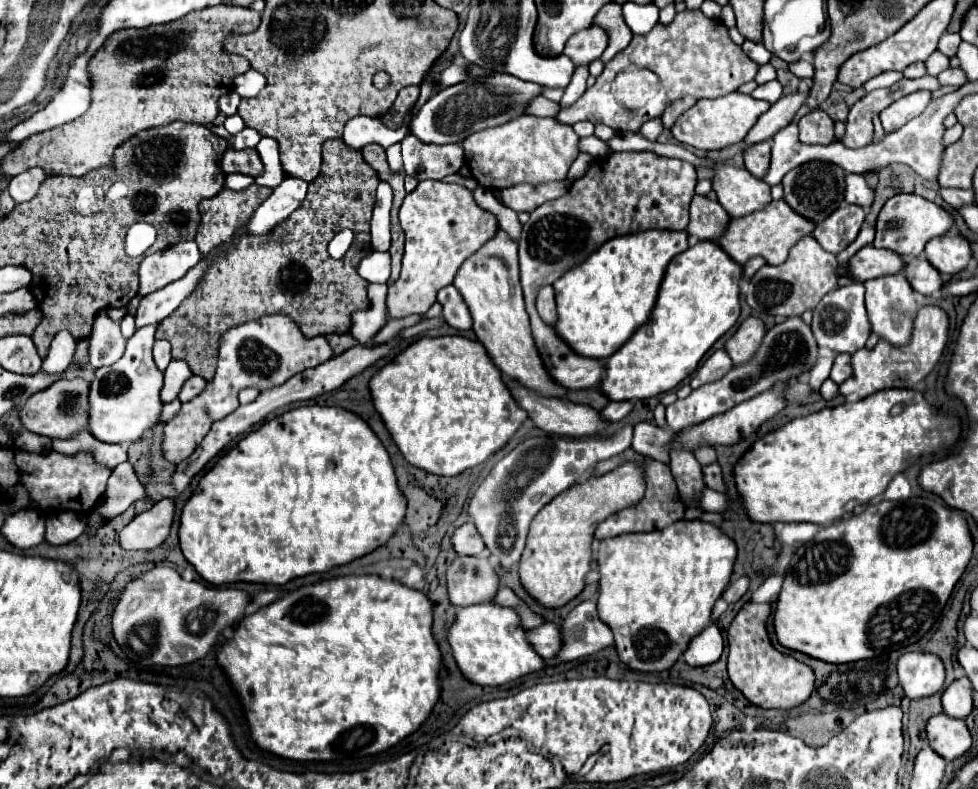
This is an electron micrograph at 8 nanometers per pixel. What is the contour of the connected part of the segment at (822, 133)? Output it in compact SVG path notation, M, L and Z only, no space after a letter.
M820 108L812 110L798 121L800 141L808 145L828 145L835 140L834 121Z

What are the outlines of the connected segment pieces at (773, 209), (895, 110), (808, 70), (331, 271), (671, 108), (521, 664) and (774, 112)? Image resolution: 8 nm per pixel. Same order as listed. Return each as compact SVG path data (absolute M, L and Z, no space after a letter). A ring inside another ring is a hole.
M784 199L770 201L768 207L754 211L752 215L744 215L744 219L730 219L726 231L718 239L718 245L740 265L744 265L750 257L764 257L768 265L780 265L786 261L792 243L796 243L802 235L812 233L812 223L798 213L794 213Z
M916 91L916 93L910 93L898 101L894 101L890 107L886 107L882 113L880 113L880 121L882 121L882 127L886 133L892 133L896 129L900 129L904 123L908 123L910 119L918 117L926 105L930 103L930 91Z
M800 59L800 63L790 63L788 67L790 67L790 71L792 71L796 77L800 77L800 79L814 75L814 65L812 65L810 61L806 61L806 59Z
M330 139L322 147L322 169L320 169L320 175L310 183L304 203L284 223L278 223L264 237L242 233L242 225L246 225L250 219L250 205L248 205L250 187L244 191L222 189L218 195L204 199L200 203L202 219L200 219L200 227L198 227L198 235L196 235L200 253L214 253L222 245L232 243L236 239L236 235L240 235L240 237L224 255L220 253L218 259L212 261L212 267L208 267L208 271L204 273L204 279L200 279L200 283L196 285L196 291L192 291L188 301L184 301L180 309L176 309L168 319L164 319L158 325L156 339L170 341L172 357L186 361L194 375L200 375L202 379L210 381L216 371L220 335L224 331L228 331L230 327L236 327L244 321L260 319L262 315L270 315L270 313L288 313L296 319L300 331L306 337L346 333L350 329L352 313L368 307L368 297L366 297L368 281L360 279L360 275L356 273L356 265L370 249L370 217L372 217L372 209L374 209L374 197L376 197L378 183L380 183L380 179L378 179L376 171L368 163L364 163L360 151L346 147L346 143L342 139ZM344 227L354 231L356 249L352 255L352 247L350 247L346 257L336 261L328 255L328 243L334 237L334 233L338 233Z
M682 97L682 99L674 101L674 103L670 103L670 105L666 107L664 115L662 115L662 123L664 123L664 127L670 129L670 127L674 125L674 121L676 121L686 109L690 109L694 103L696 103L696 99L692 99L692 97Z
M478 603L472 607L458 609L446 639L452 647L454 661L462 671L464 679L482 687L504 685L544 667L542 657L526 641L526 631L520 627L520 617L508 607L498 607L494 603Z
M796 91L796 93L790 93L790 95L782 97L780 101L776 101L750 129L750 133L744 139L744 145L748 147L748 145L762 143L766 139L772 139L782 127L786 127L792 121L794 113L806 101L806 97L808 97L808 93Z

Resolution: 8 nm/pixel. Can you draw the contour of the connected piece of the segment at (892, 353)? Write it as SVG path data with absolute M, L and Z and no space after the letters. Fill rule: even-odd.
M926 305L918 311L916 323L912 327L912 343L908 347L892 347L890 343L884 343L884 339L878 341L874 349L860 349L852 355L852 377L846 379L840 387L838 393L848 397L848 395L858 395L860 399L882 391L882 389L910 389L918 381L922 381L938 363L948 339L948 315L940 307Z

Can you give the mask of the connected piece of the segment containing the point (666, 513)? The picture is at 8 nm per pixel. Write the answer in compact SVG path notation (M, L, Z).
M646 459L646 463L644 463L644 481L646 481L644 497L634 507L626 507L622 511L610 515L608 519L604 519L596 527L596 533L594 533L596 539L608 539L608 537L616 537L616 535L622 535L622 533L636 533L636 531L656 531L656 529L664 529L664 527L668 527L668 525L682 519L686 509L678 501L678 489L676 489L674 477L670 473L670 467L666 463Z

